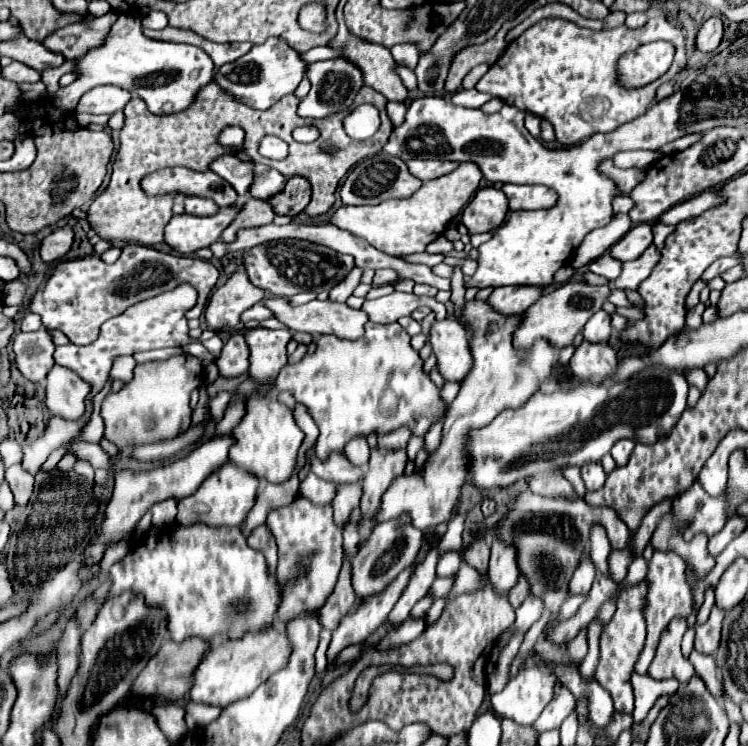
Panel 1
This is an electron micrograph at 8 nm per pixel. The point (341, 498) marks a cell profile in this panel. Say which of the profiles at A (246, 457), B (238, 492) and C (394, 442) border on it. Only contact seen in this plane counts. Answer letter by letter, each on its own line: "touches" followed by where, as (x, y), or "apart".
A: apart
B: apart
C: apart

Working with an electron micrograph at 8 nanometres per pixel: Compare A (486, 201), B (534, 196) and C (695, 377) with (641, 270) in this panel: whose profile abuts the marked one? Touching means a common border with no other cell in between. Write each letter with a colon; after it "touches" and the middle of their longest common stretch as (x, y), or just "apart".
A: apart
B: apart
C: apart

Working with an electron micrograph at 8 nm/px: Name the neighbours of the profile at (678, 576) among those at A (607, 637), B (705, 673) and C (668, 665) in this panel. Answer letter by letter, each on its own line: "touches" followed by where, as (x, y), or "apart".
A: touches (645, 598)
B: apart
C: touches (662, 631)

